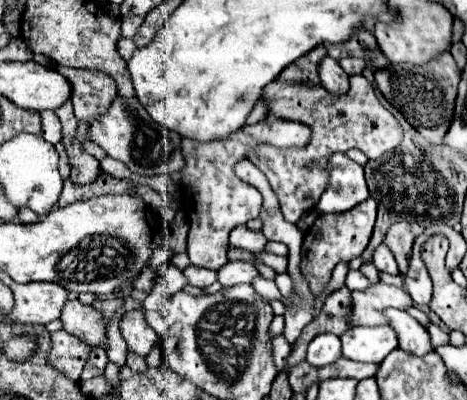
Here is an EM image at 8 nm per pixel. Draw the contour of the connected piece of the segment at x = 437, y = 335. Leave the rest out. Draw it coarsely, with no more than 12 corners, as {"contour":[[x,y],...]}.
{"contour":[[428,325],[432,345],[448,345],[448,333],[444,333],[438,325]]}

